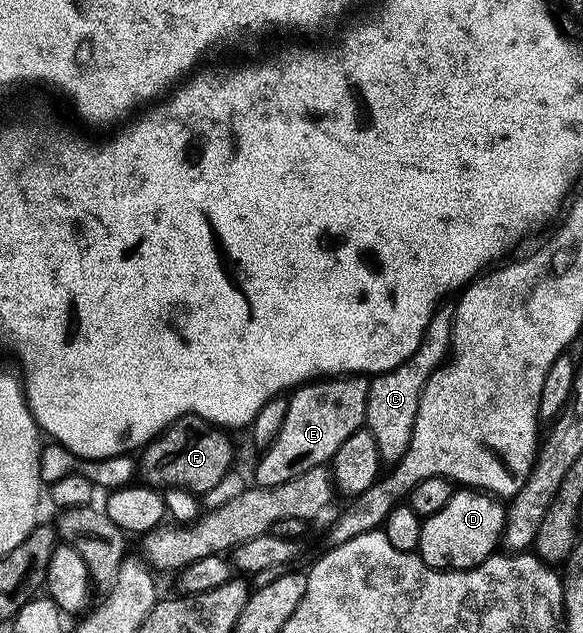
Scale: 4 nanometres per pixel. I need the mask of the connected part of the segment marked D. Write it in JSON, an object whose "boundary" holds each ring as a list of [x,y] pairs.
{"boundary":[[[475,489],[457,490],[442,513],[424,520],[418,554],[435,571],[472,571],[501,550],[507,524],[508,512],[499,498]]]}

